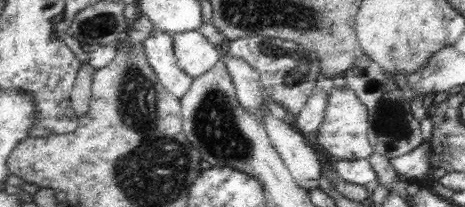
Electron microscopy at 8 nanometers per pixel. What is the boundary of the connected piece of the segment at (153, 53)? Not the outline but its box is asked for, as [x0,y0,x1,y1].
[143,29,192,99]

